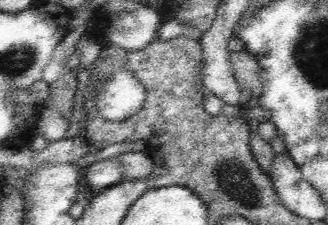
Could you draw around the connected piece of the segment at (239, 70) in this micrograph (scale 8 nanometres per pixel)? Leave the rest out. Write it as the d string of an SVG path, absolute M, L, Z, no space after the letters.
M242 49L230 54L231 67L241 90L251 90L254 99L260 96L263 82L260 76L259 62L249 51Z

